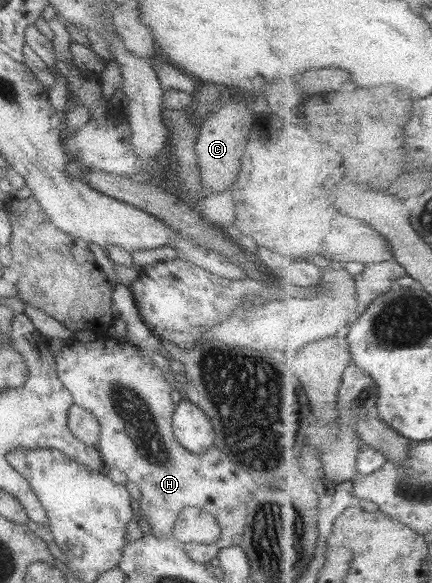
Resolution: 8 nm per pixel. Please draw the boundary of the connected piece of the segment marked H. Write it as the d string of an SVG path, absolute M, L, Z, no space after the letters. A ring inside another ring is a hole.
M99 337L91 342L81 342L71 339L64 343L54 358L56 373L63 387L71 395L72 403L86 409L95 417L100 425L98 453L104 468L115 468L125 473L129 481L133 481L139 489L139 514L147 526L146 529L158 540L166 541L172 535L172 528L177 515L185 507L193 507L209 513L220 530L219 538L211 544L185 544L187 558L195 563L209 563L218 555L223 547L237 546L241 542L246 504L257 490L258 484L238 464L233 463L227 455L217 448L205 450L201 454L193 454L184 450L175 441L172 432L172 413L175 405L170 396L172 388L161 371L145 351L129 346L121 340L116 340L114 347L105 346L105 337Z

